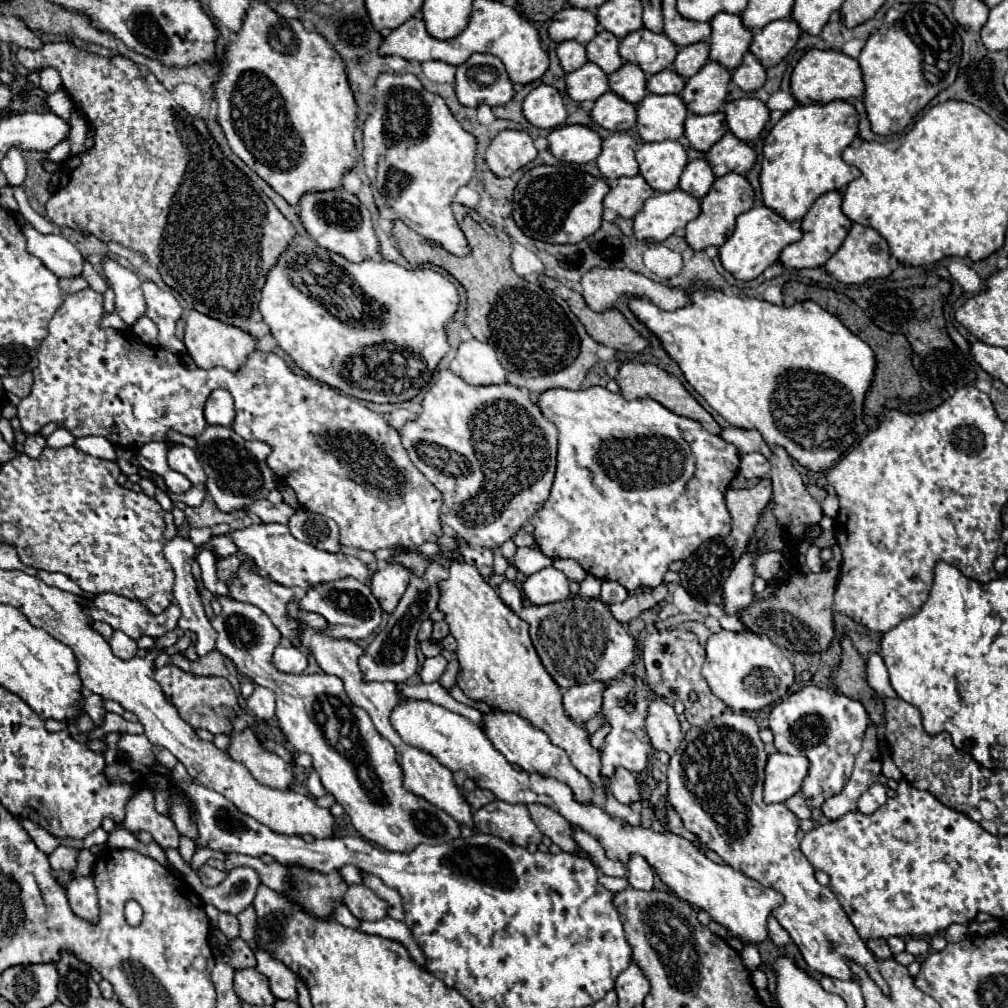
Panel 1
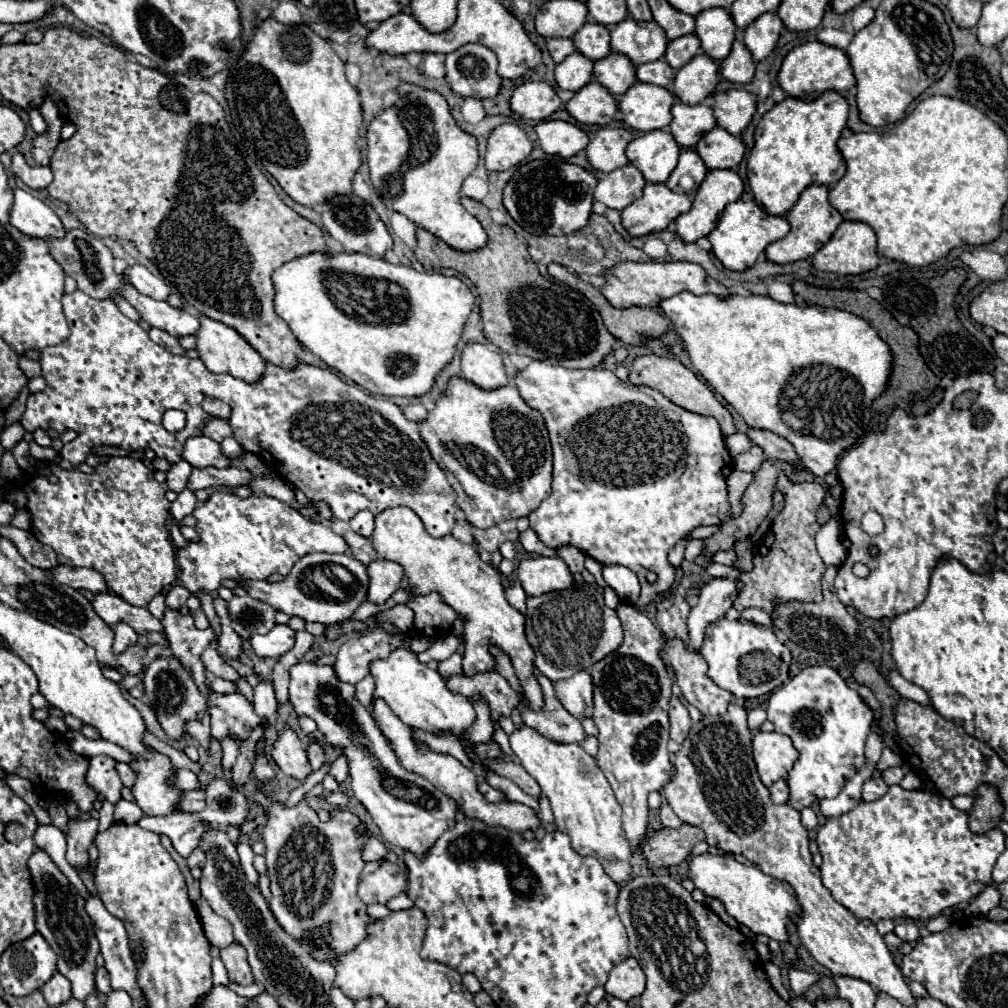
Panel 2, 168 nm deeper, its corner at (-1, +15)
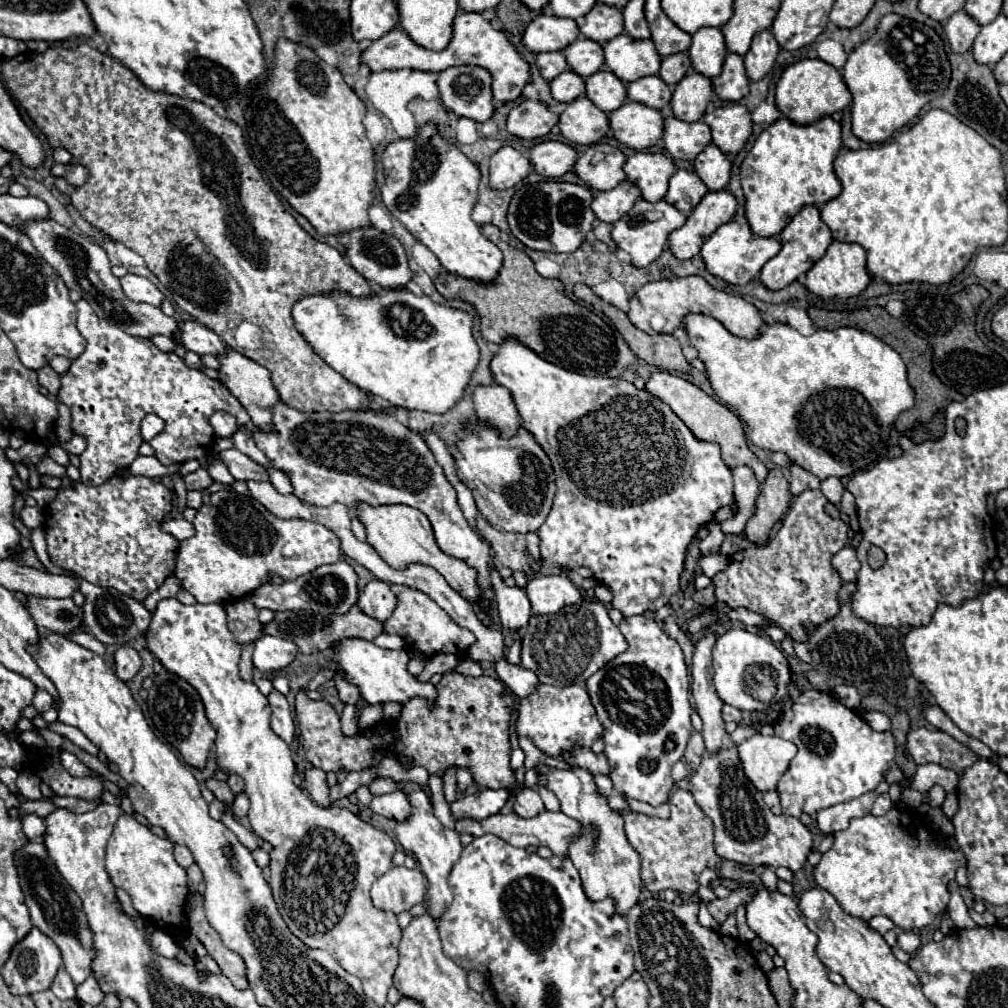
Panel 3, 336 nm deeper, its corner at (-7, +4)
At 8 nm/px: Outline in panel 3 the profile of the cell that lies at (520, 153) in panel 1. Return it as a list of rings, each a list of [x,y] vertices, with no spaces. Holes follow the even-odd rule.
[[[501,147],[489,163],[489,187],[497,191],[515,187],[529,175],[529,171],[531,163],[521,151],[513,147]]]

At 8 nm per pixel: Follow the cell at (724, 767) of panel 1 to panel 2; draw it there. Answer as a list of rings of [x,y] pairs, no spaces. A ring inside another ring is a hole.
[[[729,704],[725,714],[719,716],[703,716],[699,722],[693,724],[689,730],[689,736],[681,744],[681,750],[675,754],[675,774],[671,782],[663,788],[665,798],[673,812],[687,824],[699,826],[705,836],[707,844],[729,850],[733,854],[743,854],[747,860],[751,860],[761,872],[771,874],[775,878],[787,880],[801,904],[801,912],[797,916],[797,936],[803,942],[803,946],[811,952],[811,956],[831,970],[831,974],[843,974],[853,976],[869,982],[875,990],[887,992],[889,996],[897,998],[905,1006],[913,1006],[913,994],[909,986],[905,984],[901,970],[895,966],[893,956],[889,954],[889,948],[885,946],[881,934],[871,922],[855,918],[845,906],[833,900],[831,892],[821,882],[821,872],[817,866],[813,866],[811,852],[809,852],[809,840],[807,840],[807,828],[801,824],[801,814],[795,808],[789,808],[789,804],[773,804],[769,800],[769,790],[761,784],[757,776],[757,768],[753,764],[753,730],[747,724],[747,710],[739,704]]]

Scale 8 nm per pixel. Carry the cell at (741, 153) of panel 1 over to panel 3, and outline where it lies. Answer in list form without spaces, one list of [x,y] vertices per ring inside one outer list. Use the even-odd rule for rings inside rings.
[[[707,145],[695,159],[695,173],[709,191],[721,191],[731,177],[731,163],[715,145]]]

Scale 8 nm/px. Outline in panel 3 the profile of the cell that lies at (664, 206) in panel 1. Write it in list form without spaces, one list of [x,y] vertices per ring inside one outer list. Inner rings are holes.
[[[639,199],[635,203],[635,207],[631,207],[631,211],[627,215],[623,215],[623,219],[613,223],[611,239],[615,241],[617,249],[631,255],[633,267],[647,267],[651,261],[655,261],[661,255],[669,233],[679,229],[685,221],[687,221],[687,217],[663,199],[657,203],[649,203],[645,199]]]

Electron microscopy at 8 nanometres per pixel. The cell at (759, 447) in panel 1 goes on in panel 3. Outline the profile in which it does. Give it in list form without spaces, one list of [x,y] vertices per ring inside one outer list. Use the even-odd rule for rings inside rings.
[[[793,463],[791,469],[789,469],[789,473],[791,473],[789,489],[791,489],[793,495],[801,495],[805,489],[819,489],[819,483],[821,483],[821,481],[819,481],[813,473],[801,469],[799,465]]]

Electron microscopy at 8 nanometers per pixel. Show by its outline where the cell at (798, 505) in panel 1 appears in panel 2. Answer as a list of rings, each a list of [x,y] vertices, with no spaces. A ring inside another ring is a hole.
[[[781,472],[777,480],[777,490],[783,494],[785,504],[775,516],[771,530],[763,538],[763,544],[753,558],[753,570],[743,572],[739,576],[739,580],[743,582],[743,590],[733,604],[737,610],[763,608],[767,612],[773,612],[775,602],[821,600],[821,576],[825,572],[825,564],[815,550],[815,534],[819,530],[815,512],[823,502],[825,488],[811,484],[795,484],[785,472]]]

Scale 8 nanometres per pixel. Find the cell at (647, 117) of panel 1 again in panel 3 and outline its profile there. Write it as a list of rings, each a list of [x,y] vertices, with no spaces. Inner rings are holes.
[[[625,101],[617,111],[609,113],[613,137],[635,151],[653,147],[663,135],[661,111],[635,101]]]

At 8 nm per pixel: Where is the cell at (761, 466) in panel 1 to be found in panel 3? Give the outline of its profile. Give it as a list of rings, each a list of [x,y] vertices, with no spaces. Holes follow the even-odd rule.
[[[741,465],[733,469],[735,479],[735,499],[733,499],[733,515],[731,521],[723,521],[721,527],[725,533],[743,533],[745,523],[755,513],[755,501],[759,495],[759,483],[751,467]]]

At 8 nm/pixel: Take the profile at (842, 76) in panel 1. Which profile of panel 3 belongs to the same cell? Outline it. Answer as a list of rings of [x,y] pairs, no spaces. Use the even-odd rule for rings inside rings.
[[[803,59],[789,65],[775,89],[775,105],[779,111],[797,125],[809,125],[825,115],[843,111],[851,103],[851,93],[841,73],[821,59]]]

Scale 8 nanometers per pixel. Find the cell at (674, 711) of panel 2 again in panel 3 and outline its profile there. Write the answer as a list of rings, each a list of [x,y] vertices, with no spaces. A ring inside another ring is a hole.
[[[693,733],[693,737],[689,739],[687,743],[687,749],[685,749],[685,761],[691,765],[691,767],[697,767],[701,763],[701,757],[703,757],[703,749],[705,749],[705,743],[703,743],[703,737],[701,733]]]

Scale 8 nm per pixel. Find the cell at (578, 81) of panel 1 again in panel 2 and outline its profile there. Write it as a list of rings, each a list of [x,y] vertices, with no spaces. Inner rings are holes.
[[[573,52],[571,56],[567,56],[555,68],[555,80],[559,88],[573,92],[581,90],[593,78],[593,64],[595,62],[589,60],[587,56],[581,56],[581,52]]]

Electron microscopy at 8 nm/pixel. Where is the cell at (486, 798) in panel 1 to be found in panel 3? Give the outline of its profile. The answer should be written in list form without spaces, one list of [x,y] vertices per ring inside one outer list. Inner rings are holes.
[[[523,789],[519,793],[519,797],[515,799],[515,813],[523,819],[537,817],[543,809],[545,809],[545,805],[543,805],[543,801],[535,789]]]

